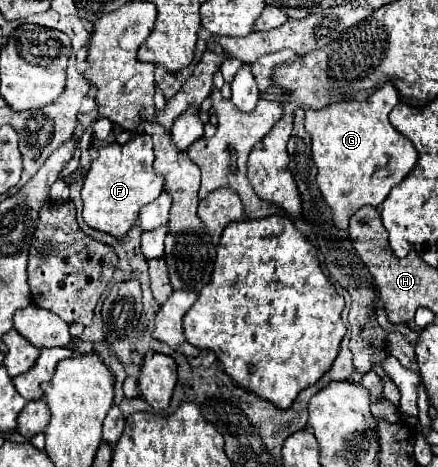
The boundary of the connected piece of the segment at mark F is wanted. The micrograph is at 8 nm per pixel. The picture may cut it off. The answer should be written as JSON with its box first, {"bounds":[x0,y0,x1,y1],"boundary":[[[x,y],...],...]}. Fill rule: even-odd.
{"bounds":[81,134,163,238],"boundary":[[[147,134],[133,136],[127,144],[107,144],[91,162],[81,190],[83,220],[101,232],[123,238],[135,224],[139,210],[163,192],[163,182],[153,174],[153,144]]]}

